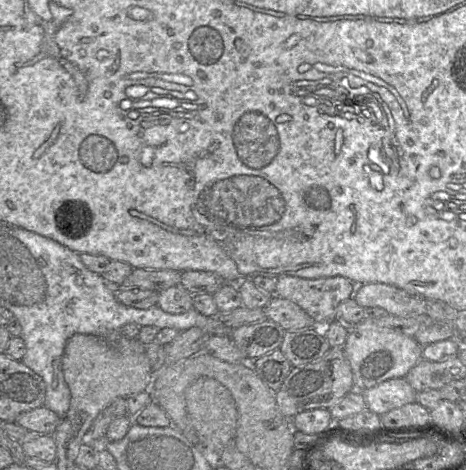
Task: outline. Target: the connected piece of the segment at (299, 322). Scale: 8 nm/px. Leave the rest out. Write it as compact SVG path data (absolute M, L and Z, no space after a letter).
M273 295L263 308L265 317L278 323L285 331L309 329L315 322L298 305L288 299Z

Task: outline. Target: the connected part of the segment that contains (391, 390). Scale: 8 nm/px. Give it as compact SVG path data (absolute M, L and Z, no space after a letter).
M402 378L383 381L362 392L367 409L383 415L386 412L415 402L416 391L409 382Z

